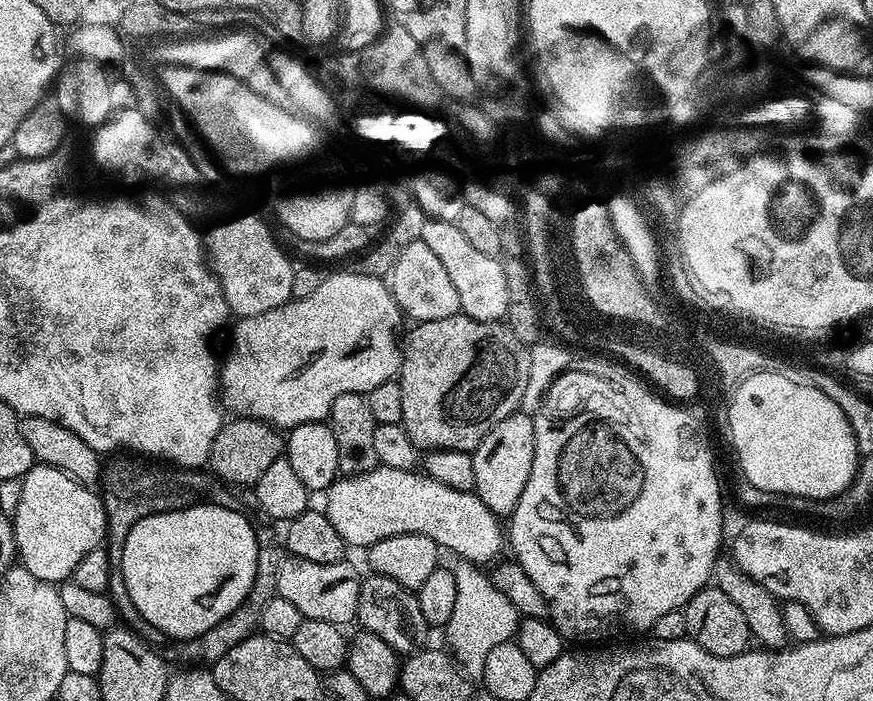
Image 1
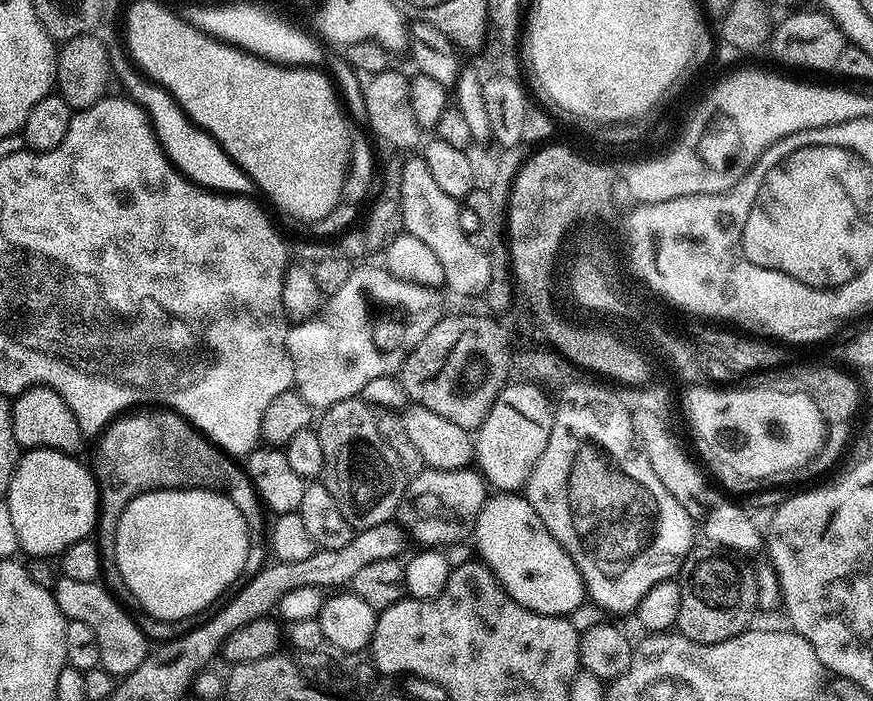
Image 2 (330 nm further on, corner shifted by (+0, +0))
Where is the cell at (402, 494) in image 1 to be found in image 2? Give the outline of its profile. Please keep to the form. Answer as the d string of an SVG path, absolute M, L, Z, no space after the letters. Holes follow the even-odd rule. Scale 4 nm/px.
M501 491L489 495L476 519L475 540L476 548L480 551L479 559L494 573L496 580L508 591L510 598L514 598L514 602L538 614L565 618L571 617L572 612L586 603L584 579L578 566L574 566L570 554L566 554L566 550L554 538L554 534L546 530L546 522L538 518L534 506L523 495Z

